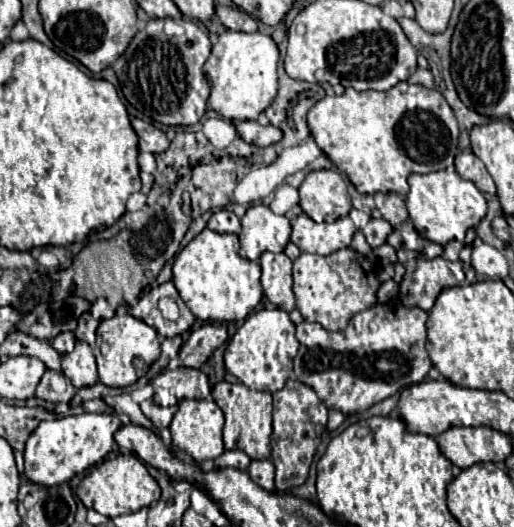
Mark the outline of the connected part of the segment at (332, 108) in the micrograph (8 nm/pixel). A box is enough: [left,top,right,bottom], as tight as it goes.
[308,82,458,194]

